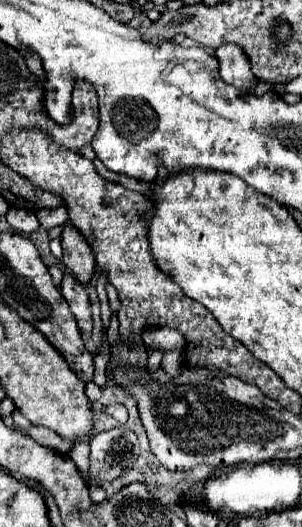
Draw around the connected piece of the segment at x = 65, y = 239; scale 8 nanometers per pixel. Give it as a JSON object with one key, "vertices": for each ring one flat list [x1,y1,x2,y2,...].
{"vertices":[[66,225,62,231,62,263,66,269,82,283,88,285,96,277,96,259,92,257,92,249,80,231,74,225]]}

